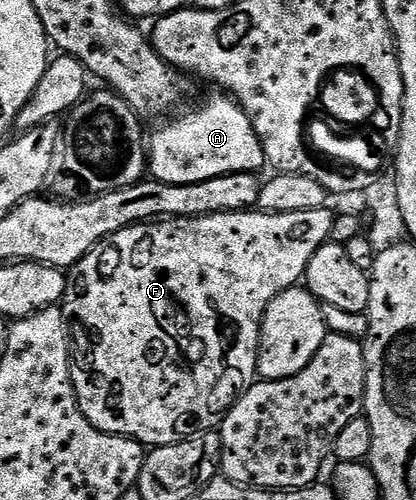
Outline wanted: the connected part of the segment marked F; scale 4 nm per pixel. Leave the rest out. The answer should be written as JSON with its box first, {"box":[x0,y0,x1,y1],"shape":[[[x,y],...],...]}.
{"box":[65,207,336,446],"shape":[[[330,207],[318,208],[317,210],[301,210],[300,212],[290,212],[289,214],[273,214],[272,212],[260,212],[258,210],[248,210],[245,212],[222,212],[221,214],[211,214],[209,216],[180,216],[178,218],[164,218],[158,222],[148,222],[145,224],[134,224],[133,226],[113,234],[108,240],[104,240],[98,248],[95,248],[86,256],[77,261],[74,268],[69,272],[69,283],[67,295],[65,297],[65,312],[72,325],[80,324],[79,333],[73,336],[73,363],[71,365],[71,377],[75,383],[75,393],[79,399],[79,411],[89,418],[89,422],[98,432],[108,432],[110,436],[127,436],[131,440],[137,440],[144,446],[158,446],[161,444],[176,444],[182,440],[189,440],[192,436],[197,436],[205,432],[218,429],[228,410],[237,403],[240,396],[256,383],[259,370],[259,331],[263,325],[263,316],[267,312],[267,307],[285,290],[296,287],[306,277],[309,258],[321,245],[328,243],[331,239],[331,231],[334,228],[336,213]]]}

